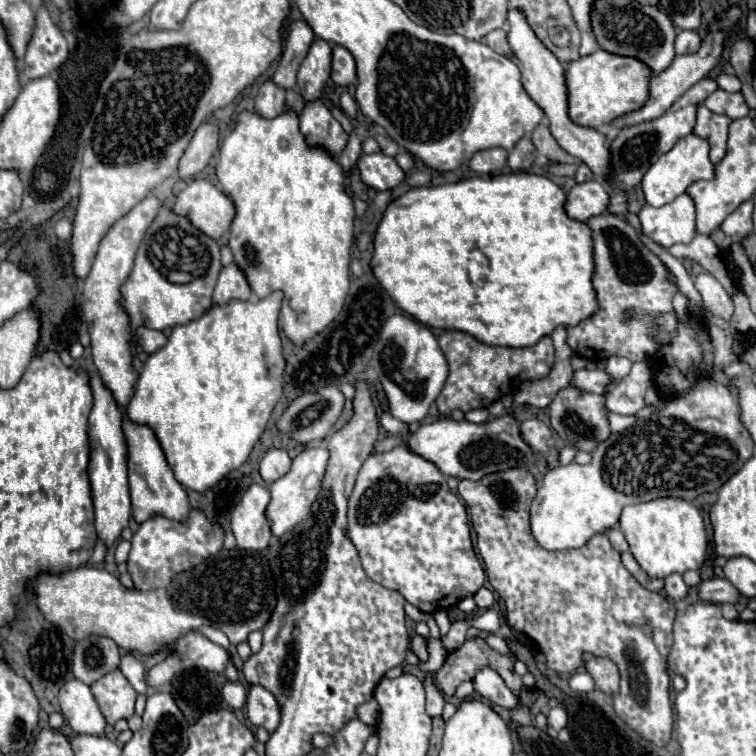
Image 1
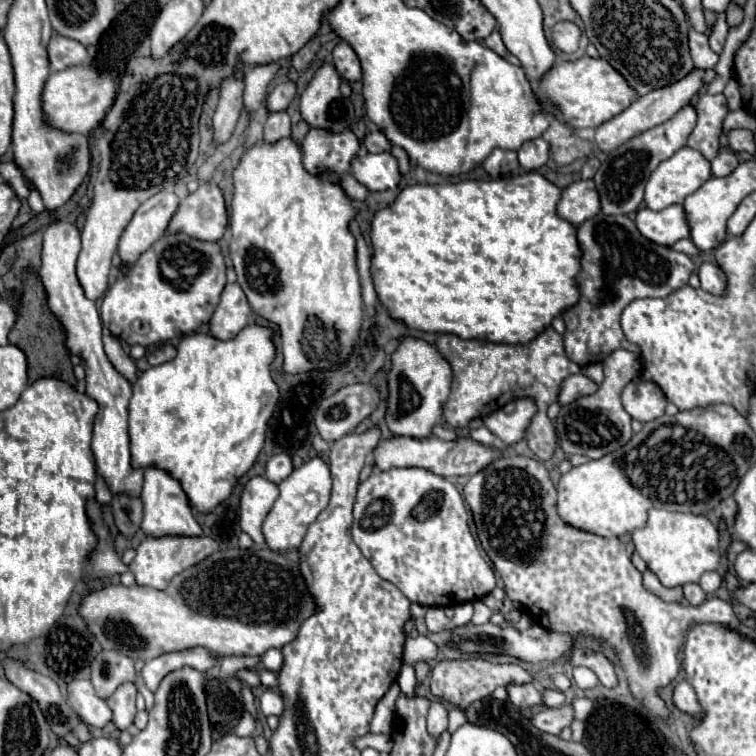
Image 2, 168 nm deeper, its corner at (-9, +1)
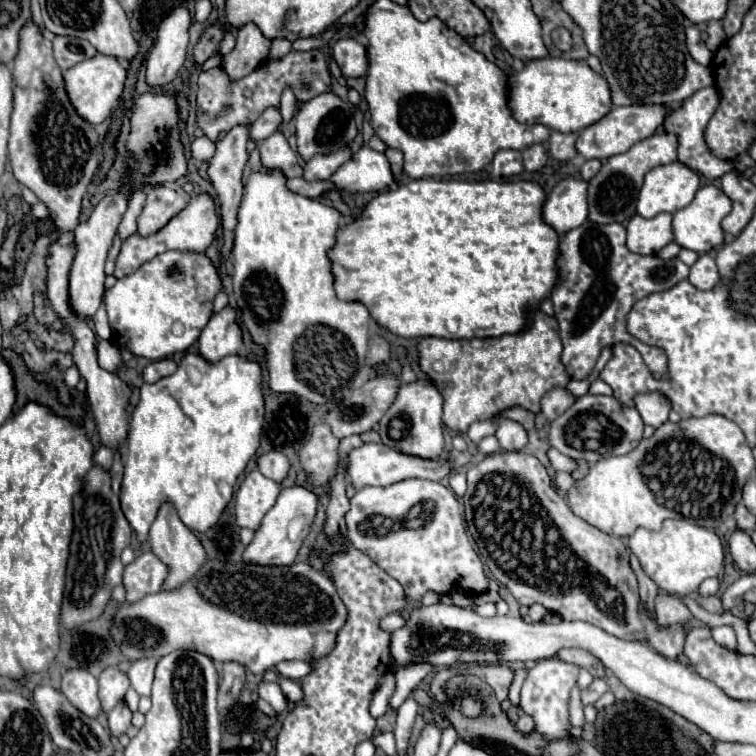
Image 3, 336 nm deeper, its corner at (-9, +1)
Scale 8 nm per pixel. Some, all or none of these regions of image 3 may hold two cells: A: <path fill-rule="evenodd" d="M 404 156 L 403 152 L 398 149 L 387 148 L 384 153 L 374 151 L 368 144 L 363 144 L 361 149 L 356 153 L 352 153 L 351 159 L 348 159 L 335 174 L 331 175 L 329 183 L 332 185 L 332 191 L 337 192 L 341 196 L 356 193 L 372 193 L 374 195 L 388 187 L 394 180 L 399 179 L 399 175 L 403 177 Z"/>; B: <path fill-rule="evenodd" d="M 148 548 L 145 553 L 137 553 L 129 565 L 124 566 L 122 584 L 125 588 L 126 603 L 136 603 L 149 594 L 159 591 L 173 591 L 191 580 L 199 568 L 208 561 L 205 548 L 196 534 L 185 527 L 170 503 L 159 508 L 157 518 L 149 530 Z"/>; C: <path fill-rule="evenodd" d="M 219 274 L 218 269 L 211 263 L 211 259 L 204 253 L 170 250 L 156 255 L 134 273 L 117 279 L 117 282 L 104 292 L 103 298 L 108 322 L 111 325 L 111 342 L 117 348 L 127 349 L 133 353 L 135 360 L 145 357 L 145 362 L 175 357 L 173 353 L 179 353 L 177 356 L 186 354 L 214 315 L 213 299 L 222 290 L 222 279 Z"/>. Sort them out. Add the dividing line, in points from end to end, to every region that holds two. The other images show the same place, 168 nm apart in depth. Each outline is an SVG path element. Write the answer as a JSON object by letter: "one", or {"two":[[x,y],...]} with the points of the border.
{"A":{"two":[[384,152],[391,173],[396,179]]},"B":{"two":[[147,548],[167,568],[167,572],[162,580],[162,590]]},"C":"one"}

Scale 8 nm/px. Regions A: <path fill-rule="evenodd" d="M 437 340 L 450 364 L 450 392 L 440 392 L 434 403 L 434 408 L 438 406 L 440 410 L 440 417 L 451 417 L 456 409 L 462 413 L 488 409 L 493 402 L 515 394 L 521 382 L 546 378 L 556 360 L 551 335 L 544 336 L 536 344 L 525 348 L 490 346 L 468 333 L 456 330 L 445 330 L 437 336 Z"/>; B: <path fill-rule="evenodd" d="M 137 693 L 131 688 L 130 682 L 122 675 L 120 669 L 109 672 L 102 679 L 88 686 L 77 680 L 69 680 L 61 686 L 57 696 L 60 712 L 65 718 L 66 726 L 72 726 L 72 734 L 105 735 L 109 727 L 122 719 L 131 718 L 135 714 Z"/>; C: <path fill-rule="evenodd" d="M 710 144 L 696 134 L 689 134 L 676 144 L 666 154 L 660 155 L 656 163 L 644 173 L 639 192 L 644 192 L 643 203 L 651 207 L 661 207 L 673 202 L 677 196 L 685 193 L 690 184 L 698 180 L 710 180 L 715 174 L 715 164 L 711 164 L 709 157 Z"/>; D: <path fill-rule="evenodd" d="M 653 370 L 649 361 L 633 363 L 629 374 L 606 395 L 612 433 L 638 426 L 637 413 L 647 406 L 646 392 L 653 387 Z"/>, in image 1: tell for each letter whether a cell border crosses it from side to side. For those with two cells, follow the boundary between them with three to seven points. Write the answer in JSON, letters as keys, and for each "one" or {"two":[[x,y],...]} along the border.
{"A":"one","B":{"two":[[91,686],[91,694],[108,727]]},"C":"one","D":{"two":[[609,413],[623,415],[636,415]]}}

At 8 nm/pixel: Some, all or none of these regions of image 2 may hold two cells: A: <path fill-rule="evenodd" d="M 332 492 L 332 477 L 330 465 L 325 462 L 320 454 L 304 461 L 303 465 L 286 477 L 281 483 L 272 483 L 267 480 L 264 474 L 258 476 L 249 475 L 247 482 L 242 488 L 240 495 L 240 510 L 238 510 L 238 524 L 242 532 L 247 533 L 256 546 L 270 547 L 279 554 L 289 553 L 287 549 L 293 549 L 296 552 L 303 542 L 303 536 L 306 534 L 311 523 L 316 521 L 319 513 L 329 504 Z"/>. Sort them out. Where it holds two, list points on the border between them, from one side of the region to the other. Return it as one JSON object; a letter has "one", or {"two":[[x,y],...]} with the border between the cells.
{"A":{"two":[[278,484],[278,494],[261,524],[265,544]]}}

